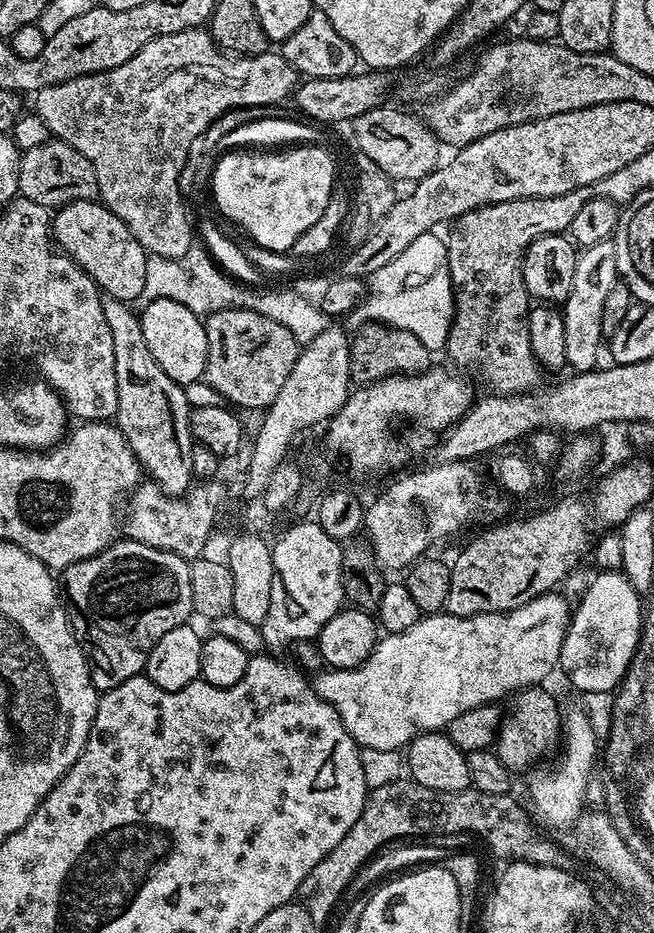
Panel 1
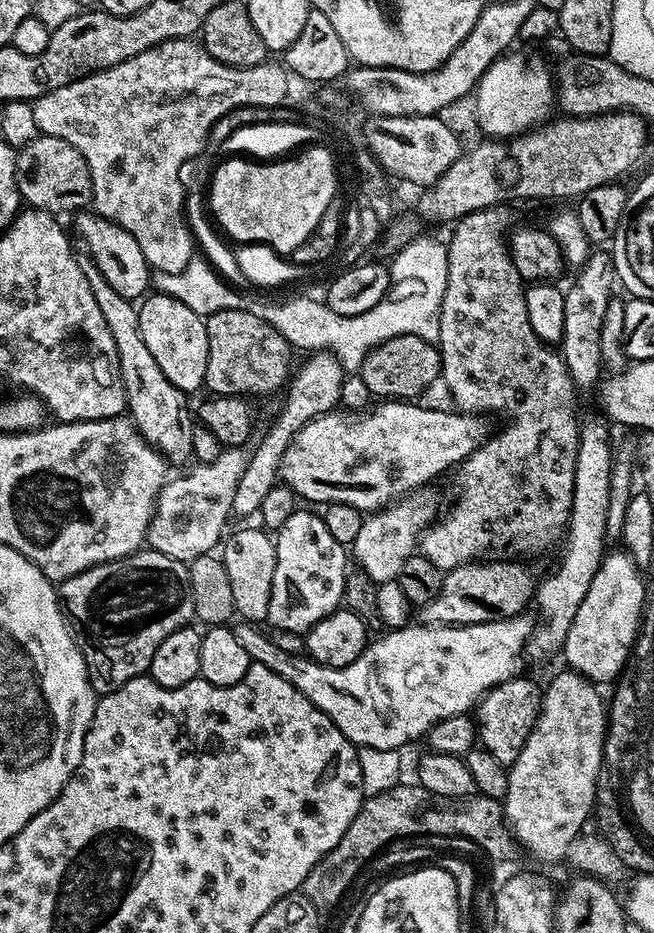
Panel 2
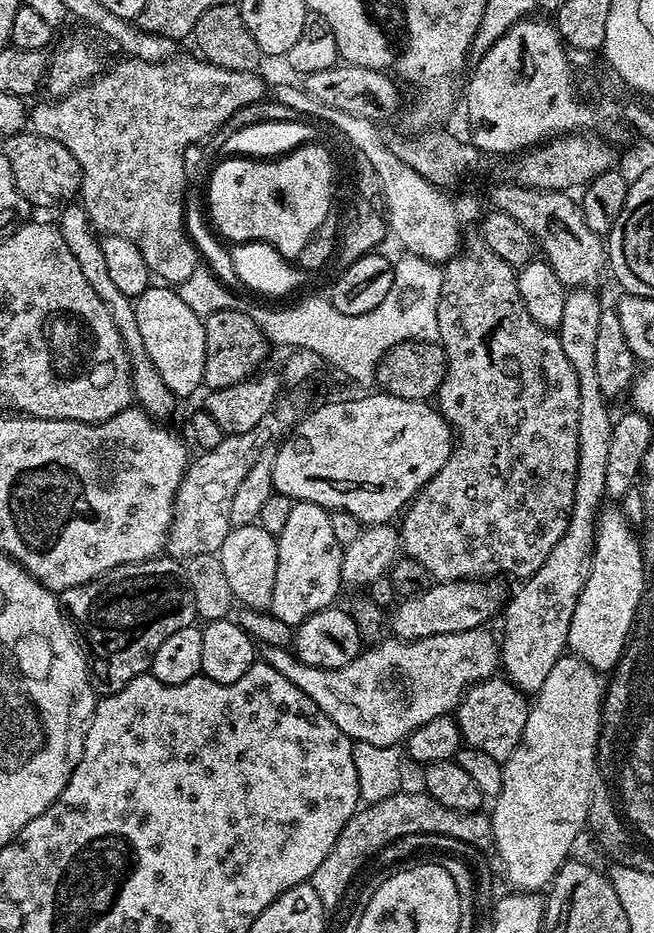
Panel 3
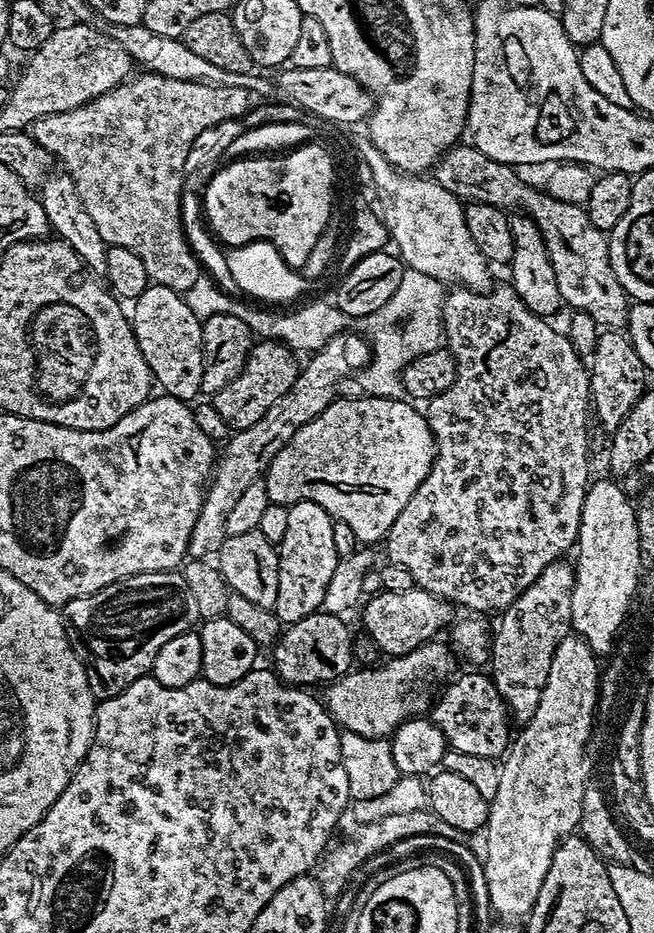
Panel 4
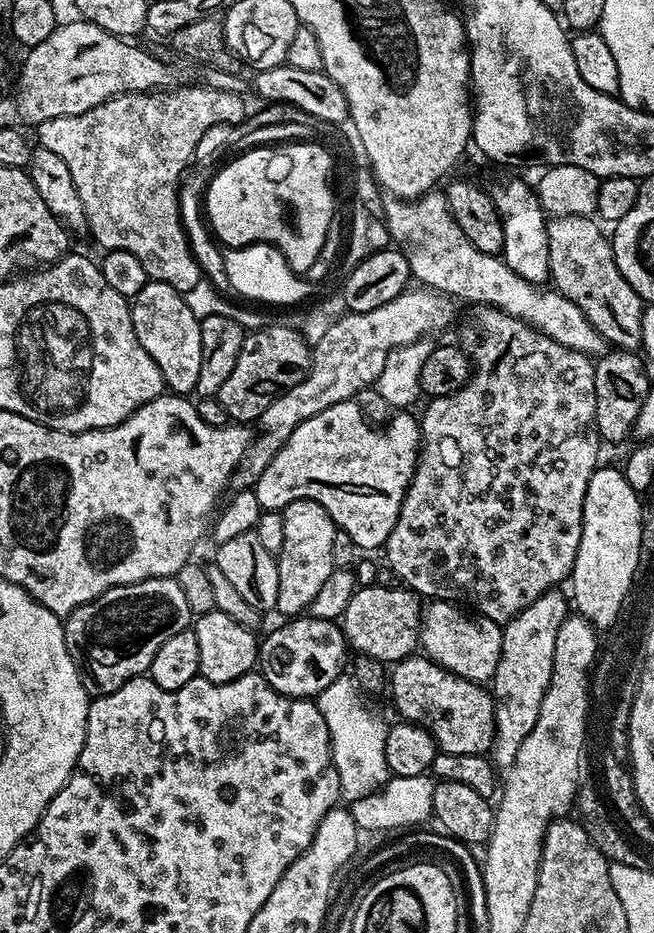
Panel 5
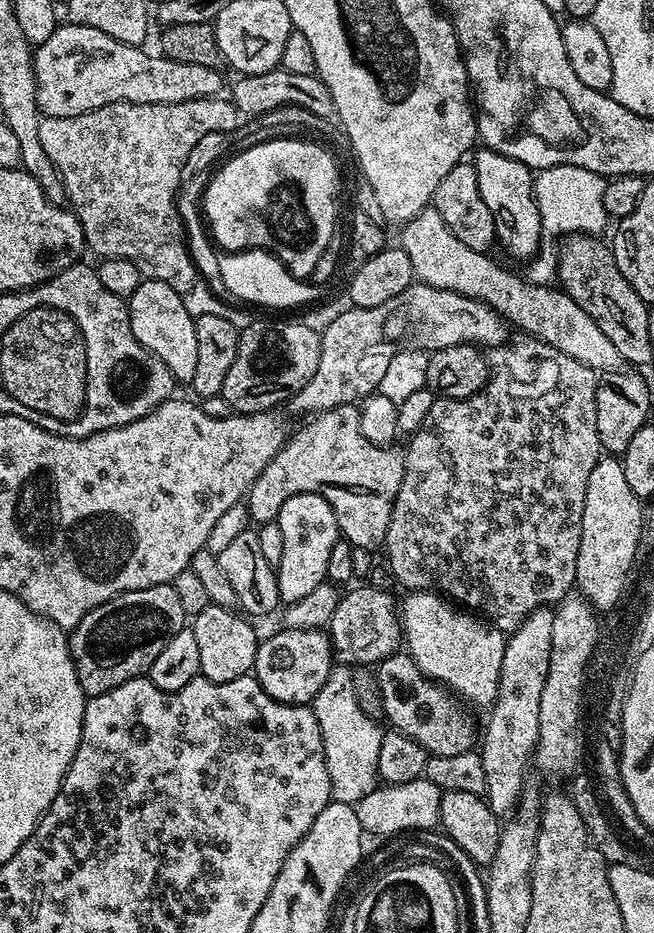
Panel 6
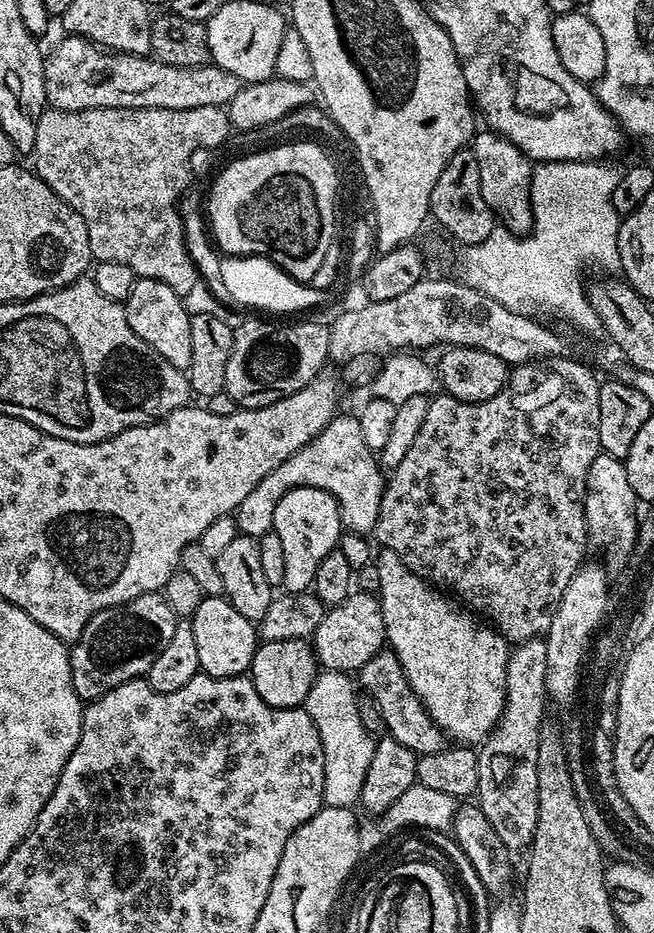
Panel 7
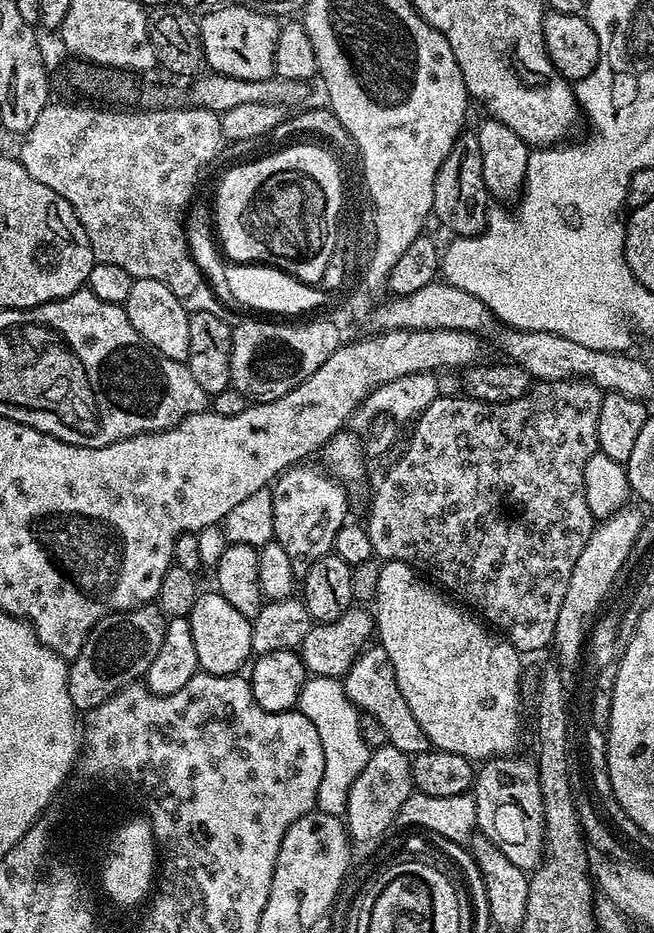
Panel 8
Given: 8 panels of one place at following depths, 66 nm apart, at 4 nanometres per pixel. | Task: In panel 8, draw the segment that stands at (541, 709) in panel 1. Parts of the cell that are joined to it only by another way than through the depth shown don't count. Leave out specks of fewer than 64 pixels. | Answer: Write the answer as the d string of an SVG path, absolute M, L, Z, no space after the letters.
M379 646L364 648L345 673L342 683L350 702L357 710L361 713L369 712L374 714L374 718L378 718L378 723L386 729L389 744L409 754L428 751L430 745L426 734L418 726L418 718L410 714L410 706L406 706L402 690L398 690L398 682L394 678L394 666L384 648Z

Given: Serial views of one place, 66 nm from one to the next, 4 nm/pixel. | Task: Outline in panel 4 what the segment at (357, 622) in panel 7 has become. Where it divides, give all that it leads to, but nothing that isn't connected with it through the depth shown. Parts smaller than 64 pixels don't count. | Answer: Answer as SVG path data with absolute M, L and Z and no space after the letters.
M417 587L408 591L382 591L369 597L363 608L363 631L376 641L381 653L390 658L405 656L410 650L433 641L437 637L435 635L442 629L445 631L454 620L451 601Z

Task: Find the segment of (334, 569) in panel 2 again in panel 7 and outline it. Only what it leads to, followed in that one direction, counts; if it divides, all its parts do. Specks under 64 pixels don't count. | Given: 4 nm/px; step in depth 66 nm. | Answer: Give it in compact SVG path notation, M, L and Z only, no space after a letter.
M292 488L274 506L272 531L278 534L282 550L286 553L284 592L306 592L312 588L318 574L318 562L337 547L342 535L340 504L321 488Z

